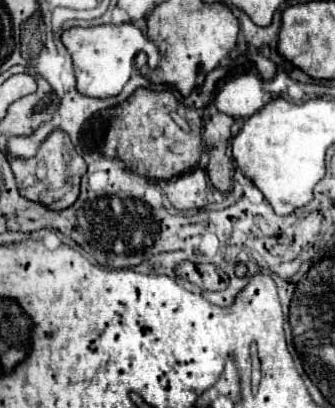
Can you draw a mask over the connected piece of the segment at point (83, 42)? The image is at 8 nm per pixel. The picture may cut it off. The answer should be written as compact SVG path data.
M134 23L100 25L100 27L88 27L88 29L72 27L62 33L62 43L66 45L68 53L74 59L76 89L82 95L92 95L92 97L118 95L132 75L136 53L140 51L156 53L158 51L158 47Z

